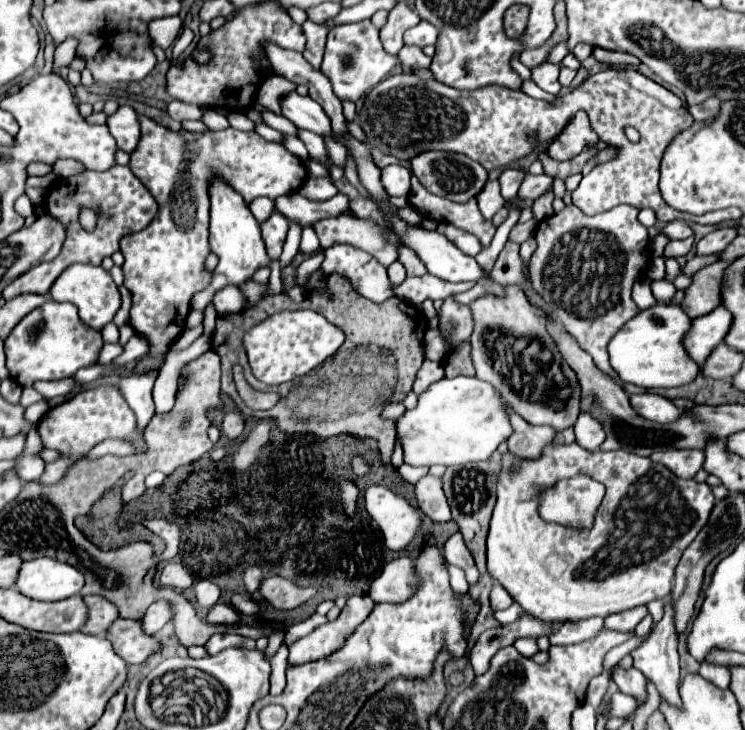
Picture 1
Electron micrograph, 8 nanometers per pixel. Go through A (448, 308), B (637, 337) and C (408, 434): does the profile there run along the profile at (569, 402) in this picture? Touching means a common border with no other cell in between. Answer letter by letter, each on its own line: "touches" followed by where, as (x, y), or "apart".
A: touches (473, 319)
B: apart
C: touches (495, 389)

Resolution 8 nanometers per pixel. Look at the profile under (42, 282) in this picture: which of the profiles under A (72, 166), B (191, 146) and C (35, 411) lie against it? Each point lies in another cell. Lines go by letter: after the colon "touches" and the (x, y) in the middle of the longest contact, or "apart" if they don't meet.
A: touches (72, 175)
B: touches (151, 195)
C: apart

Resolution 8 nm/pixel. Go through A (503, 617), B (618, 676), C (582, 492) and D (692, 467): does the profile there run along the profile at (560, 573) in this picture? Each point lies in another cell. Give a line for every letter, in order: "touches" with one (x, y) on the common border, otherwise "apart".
A: touches (520, 606)
B: apart
C: touches (565, 478)
D: touches (670, 469)

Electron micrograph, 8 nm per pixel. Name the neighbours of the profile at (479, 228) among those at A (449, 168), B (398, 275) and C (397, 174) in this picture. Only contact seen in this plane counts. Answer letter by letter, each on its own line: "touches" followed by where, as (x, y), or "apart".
A: touches (423, 185)
B: apart
C: touches (410, 184)

